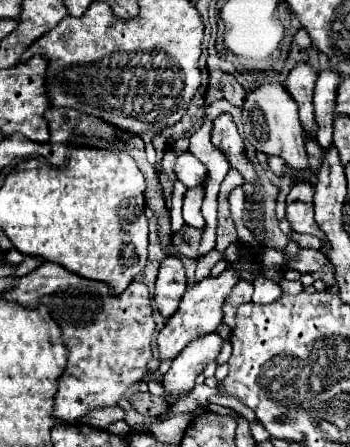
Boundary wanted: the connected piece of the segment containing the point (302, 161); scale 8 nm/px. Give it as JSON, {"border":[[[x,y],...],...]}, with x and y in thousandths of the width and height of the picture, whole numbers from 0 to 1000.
{"border":[[[757,188],[706,210],[706,224],[694,233],[694,286],[700,286],[700,313],[729,336],[803,349],[820,371],[831,371],[843,385],[860,385],[849,403],[900,412],[900,389],[883,385],[871,304],[849,260],[849,233],[831,224],[826,206],[803,188]]]}

